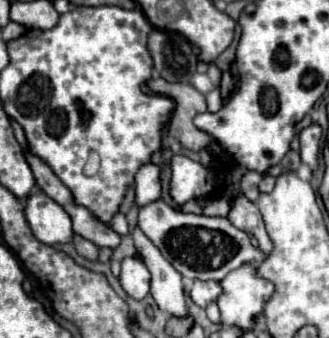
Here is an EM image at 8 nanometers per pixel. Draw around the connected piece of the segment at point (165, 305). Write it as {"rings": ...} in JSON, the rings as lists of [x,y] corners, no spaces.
{"rings":[[[139,227],[131,231],[139,257],[151,273],[151,295],[159,309],[173,317],[189,317],[187,297],[183,291],[183,277],[173,269],[173,265],[157,251],[157,247],[143,235]]]}

